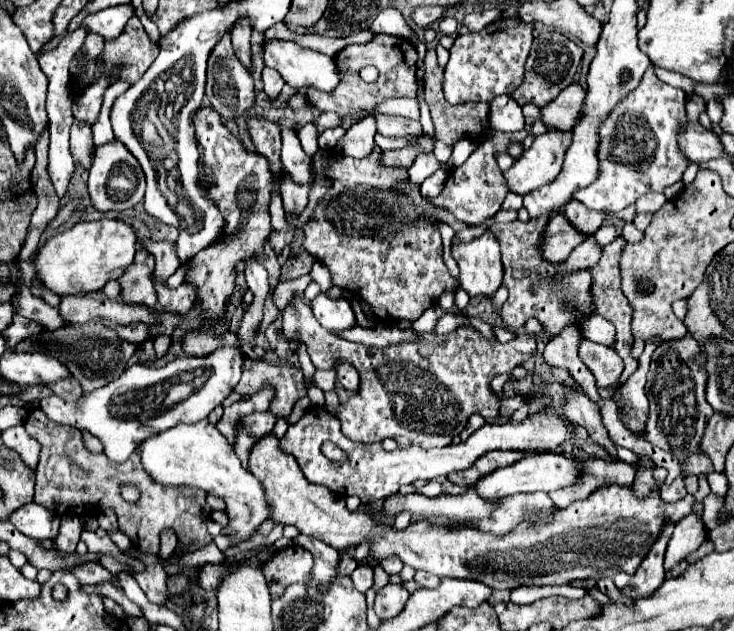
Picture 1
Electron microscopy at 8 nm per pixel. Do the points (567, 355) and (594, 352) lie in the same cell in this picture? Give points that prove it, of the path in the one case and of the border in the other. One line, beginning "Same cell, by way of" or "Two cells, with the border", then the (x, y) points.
Two cells, with the border (582, 335), (578, 344), (578, 354), (581, 361), (585, 363), (595, 376), (599, 389)

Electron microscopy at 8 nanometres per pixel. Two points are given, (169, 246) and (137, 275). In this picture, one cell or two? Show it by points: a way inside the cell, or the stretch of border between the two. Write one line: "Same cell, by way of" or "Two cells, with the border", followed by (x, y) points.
Two cells, with the border (144, 249), (151, 253), (151, 255), (153, 255), (154, 257), (155, 266), (154, 271), (152, 272), (152, 280), (155, 283)

